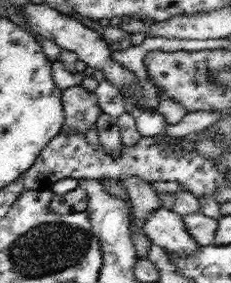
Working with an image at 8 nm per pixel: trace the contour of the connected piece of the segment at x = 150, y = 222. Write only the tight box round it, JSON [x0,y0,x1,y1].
[140,205,199,252]

